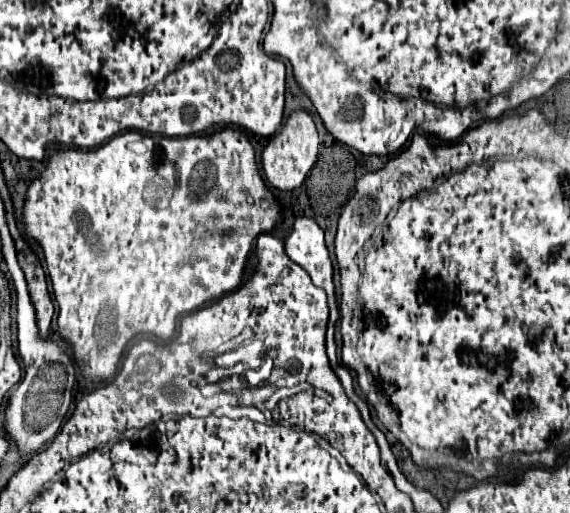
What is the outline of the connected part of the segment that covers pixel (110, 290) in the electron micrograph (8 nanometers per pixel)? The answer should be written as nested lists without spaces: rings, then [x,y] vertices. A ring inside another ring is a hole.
[[[223,127],[213,135],[189,135],[179,139],[161,137],[161,135],[143,135],[143,133],[123,133],[113,137],[113,141],[99,145],[97,149],[61,149],[61,151],[55,149],[43,173],[37,179],[33,179],[27,189],[21,223],[25,235],[37,241],[43,249],[47,271],[53,285],[53,295],[59,305],[59,317],[57,317],[59,335],[71,345],[71,355],[77,367],[81,369],[83,379],[87,383],[101,383],[101,381],[111,381],[115,377],[115,373],[121,368],[123,357],[129,352],[129,347],[138,339],[147,337],[160,343],[168,342],[169,339],[177,337],[183,317],[203,307],[205,303],[219,299],[225,293],[237,289],[243,281],[243,273],[253,241],[261,233],[271,233],[277,227],[281,219],[281,211],[283,211],[281,203],[273,197],[265,181],[261,179],[257,159],[255,159],[255,149],[247,133],[239,128]],[[263,197],[271,201],[271,207],[267,211],[259,207]]]

